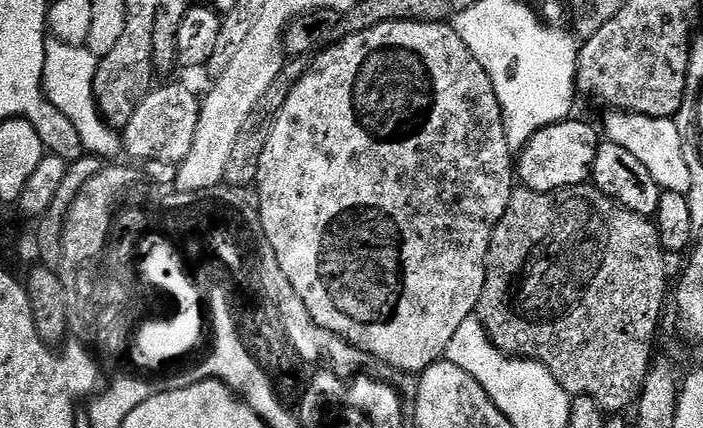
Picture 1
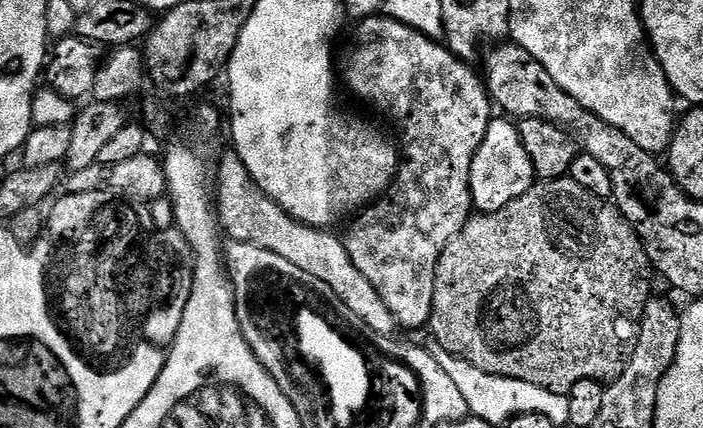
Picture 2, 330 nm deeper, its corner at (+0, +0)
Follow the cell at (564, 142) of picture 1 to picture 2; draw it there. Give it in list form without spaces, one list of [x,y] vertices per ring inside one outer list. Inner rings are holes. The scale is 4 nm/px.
[[[493,118],[486,138],[482,138],[482,146],[478,146],[478,154],[474,154],[474,166],[470,170],[473,209],[480,214],[502,210],[511,200],[522,198],[537,180],[530,154],[526,154],[522,146],[519,127],[511,119]]]

